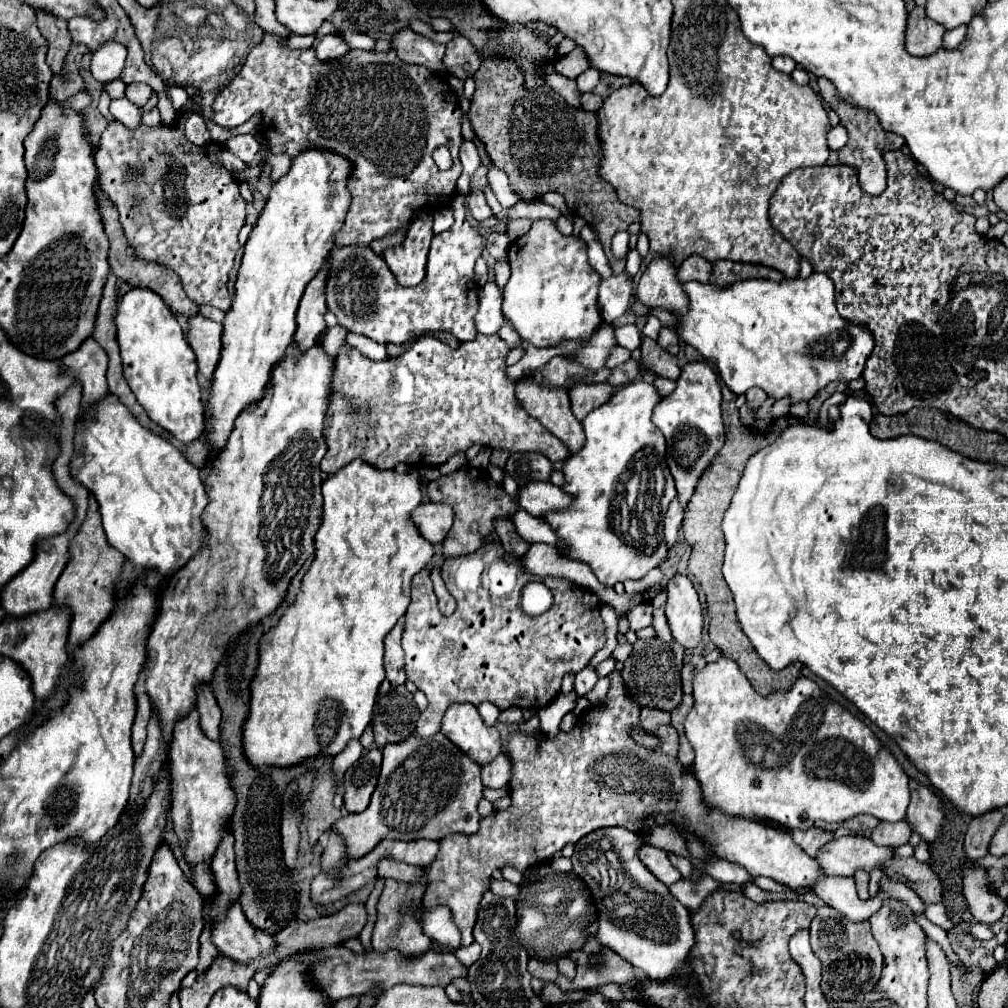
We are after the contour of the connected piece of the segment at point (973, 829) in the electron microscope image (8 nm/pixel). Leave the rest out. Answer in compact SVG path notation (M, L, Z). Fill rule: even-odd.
M989 811L985 815L975 817L969 823L969 829L967 829L967 835L965 835L965 851L967 851L967 857L971 861L985 857L989 853L991 837L993 837L993 833L995 833L995 829L999 827L1001 821L1003 821L1001 811Z

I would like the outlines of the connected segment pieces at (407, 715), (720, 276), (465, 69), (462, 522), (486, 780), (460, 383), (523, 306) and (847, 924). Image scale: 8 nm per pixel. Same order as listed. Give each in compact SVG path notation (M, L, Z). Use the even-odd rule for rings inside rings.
M405 685L395 687L377 701L377 713L373 719L375 745L383 749L389 743L401 743L411 737L415 723L419 719L419 709L413 701L413 695Z
M715 261L713 263L713 275L711 275L711 283L719 285L719 287L727 287L733 285L737 281L745 281L745 279L771 279L771 281L783 281L785 277L775 271L769 269L765 265L751 265L751 263L737 263L737 261Z
M455 35L447 43L443 63L453 77L459 77L461 81L465 81L467 77L473 77L473 73L479 69L481 57L483 55L469 43L469 39L465 39L463 35Z
M465 465L451 475L443 475L437 481L431 481L427 485L427 497L431 501L437 501L437 503L447 503L455 511L453 527L443 541L443 549L441 549L443 559L473 553L479 547L483 547L485 543L501 545L501 539L495 533L495 519L513 521L513 515L517 511L517 503L503 489L503 485L495 483L489 477L487 469L477 469L477 467L471 467L471 465Z
M505 753L497 755L497 759L493 759L493 763L481 767L481 781L485 787L491 787L491 789L507 787L509 777L511 777L511 763Z
M423 335L401 357L385 361L371 361L359 349L343 345L333 357L335 367L331 375L331 395L323 427L327 453L319 465L321 471L337 473L353 459L363 459L375 469L395 469L395 465L401 461L429 461L429 457L433 459L435 453L443 453L441 459L449 457L457 451L467 451L473 443L489 449L507 449L509 453L537 451L547 455L551 461L563 461L569 451L561 439L551 437L551 433L539 421L531 419L531 415L515 397L515 383L507 381L505 377L507 353L509 349L499 335L477 335L473 341L461 343L457 349L449 349L431 335ZM409 441L413 441L419 449L419 457L415 459L411 459L411 449L401 451Z
M551 219L533 221L529 233L509 245L509 265L511 277L503 289L503 315L509 319L523 341L535 347L557 347L569 339L585 341L603 323L597 305L601 277L587 261L587 245L581 239L561 235Z
M819 907L811 923L811 949L823 963L821 987L827 999L841 1005L859 993L869 993L875 989L883 969L883 955L873 939L873 933L869 931L869 921L855 923L833 907Z

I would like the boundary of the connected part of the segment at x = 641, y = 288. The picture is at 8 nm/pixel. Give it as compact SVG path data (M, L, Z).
M657 257L649 263L635 289L635 299L647 309L665 307L683 313L687 297L683 285L677 281L677 267L671 257Z

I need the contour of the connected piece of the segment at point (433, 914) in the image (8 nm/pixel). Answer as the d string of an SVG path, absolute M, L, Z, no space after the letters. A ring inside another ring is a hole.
M423 901L417 905L403 903L399 907L401 915L413 915L419 923L423 933L431 939L431 943L437 943L441 947L449 947L451 951L457 951L461 947L461 933L453 923L453 913L445 905L425 907Z

